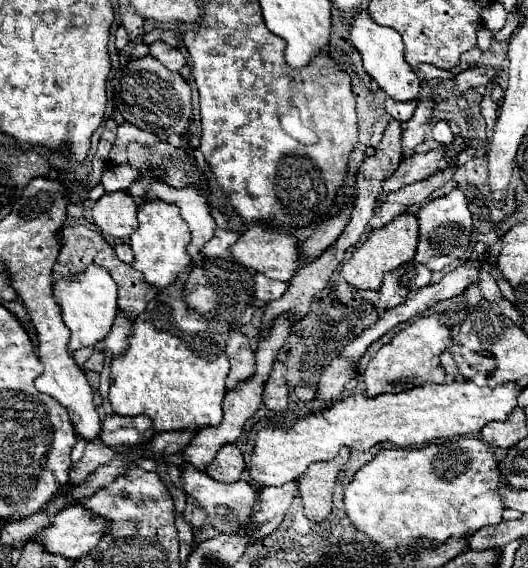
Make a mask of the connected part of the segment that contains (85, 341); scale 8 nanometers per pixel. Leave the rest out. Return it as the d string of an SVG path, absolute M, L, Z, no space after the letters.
M88 266L76 280L58 280L54 284L54 298L62 310L62 320L70 328L72 336L68 340L68 350L76 352L80 348L94 346L96 342L102 342L116 318L118 306L116 306L116 284L108 276L104 268L98 266Z

